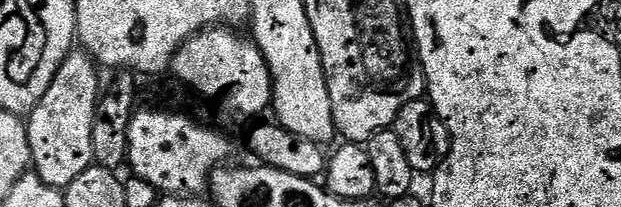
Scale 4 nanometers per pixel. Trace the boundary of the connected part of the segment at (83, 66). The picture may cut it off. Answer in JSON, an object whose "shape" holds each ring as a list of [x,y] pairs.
{"shape":[[[69,52],[54,82],[50,82],[50,90],[46,90],[27,117],[31,167],[46,186],[66,189],[82,170],[93,167],[94,145],[90,143],[90,130],[94,130],[96,105],[102,95],[100,76],[96,71],[98,65],[87,52]]]}

